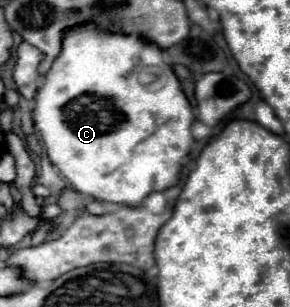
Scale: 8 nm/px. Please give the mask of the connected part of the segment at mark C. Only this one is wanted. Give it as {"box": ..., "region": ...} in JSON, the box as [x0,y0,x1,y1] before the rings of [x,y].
{"box":[34,26,194,208],"region":[[[88,26],[64,36],[60,58],[56,58],[52,70],[46,74],[34,108],[34,128],[44,142],[50,162],[68,184],[98,200],[132,208],[142,206],[148,194],[178,184],[180,160],[190,152],[194,142],[190,130],[192,122],[192,104],[156,46],[148,46],[148,42],[140,42],[140,38],[124,38],[122,34],[96,34],[96,30],[88,30]]]}

